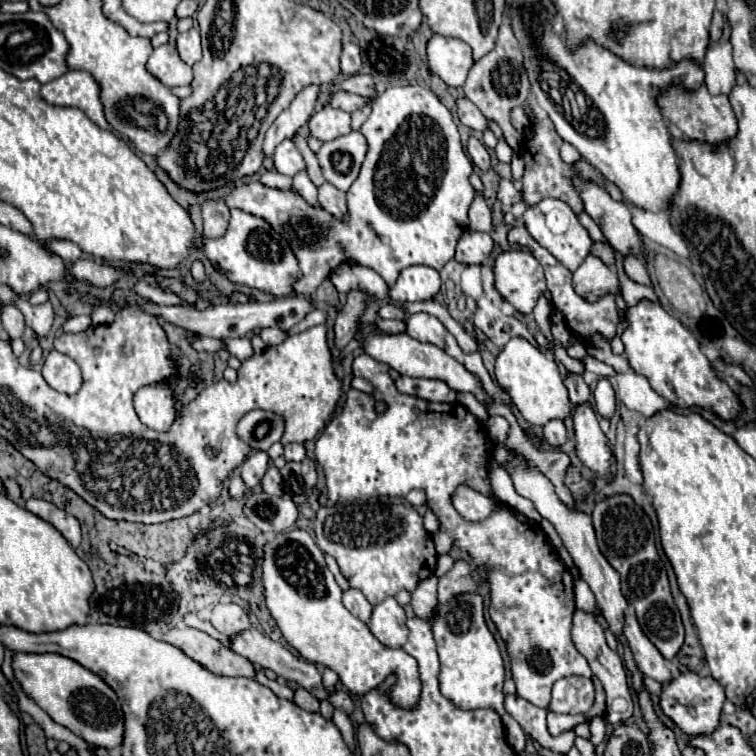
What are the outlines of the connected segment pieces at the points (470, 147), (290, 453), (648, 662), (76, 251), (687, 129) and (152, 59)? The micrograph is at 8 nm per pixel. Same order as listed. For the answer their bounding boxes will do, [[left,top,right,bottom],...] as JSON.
[[467,138,491,172],[283,442,305,462],[625,612,673,684],[47,240,81,262],[657,84,737,144],[147,44,191,88]]

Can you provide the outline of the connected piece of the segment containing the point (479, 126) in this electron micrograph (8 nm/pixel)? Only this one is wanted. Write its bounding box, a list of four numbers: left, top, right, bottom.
[457,98,487,132]

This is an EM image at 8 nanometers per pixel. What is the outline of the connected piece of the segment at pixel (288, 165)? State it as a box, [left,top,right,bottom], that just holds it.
[273,140,305,176]

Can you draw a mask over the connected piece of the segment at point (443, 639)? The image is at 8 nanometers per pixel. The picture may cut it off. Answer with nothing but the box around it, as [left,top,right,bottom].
[411,576,525,752]

